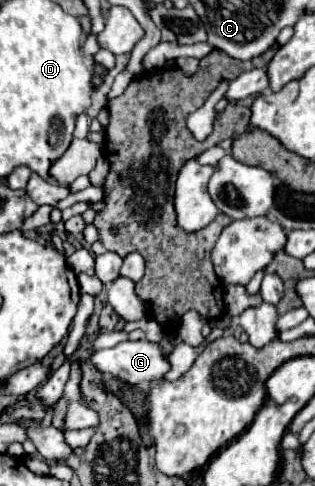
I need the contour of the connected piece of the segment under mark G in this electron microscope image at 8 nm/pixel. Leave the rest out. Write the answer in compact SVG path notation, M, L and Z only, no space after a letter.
M124 341L112 349L100 349L92 355L92 363L106 375L114 375L126 383L158 383L168 371L168 353L160 343Z

